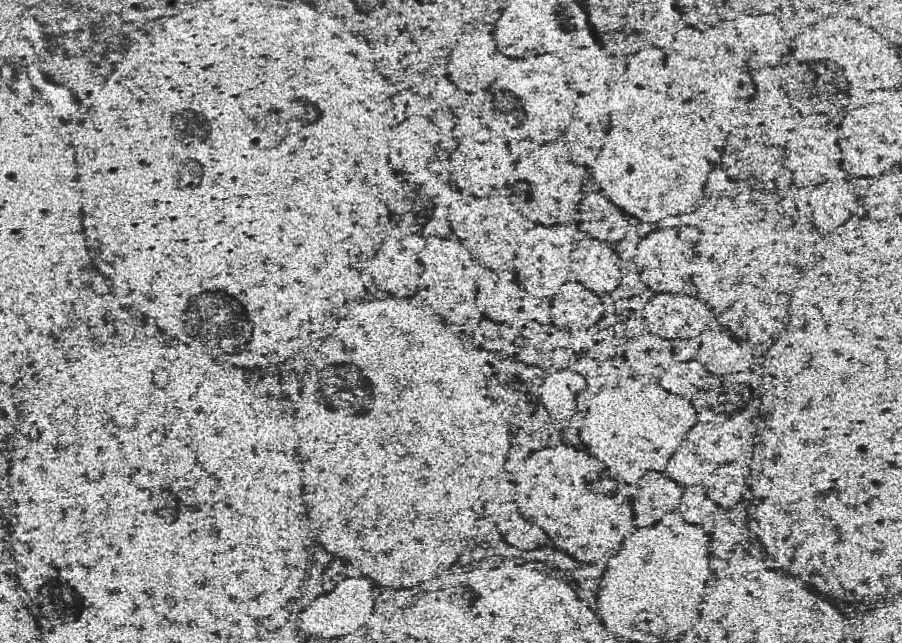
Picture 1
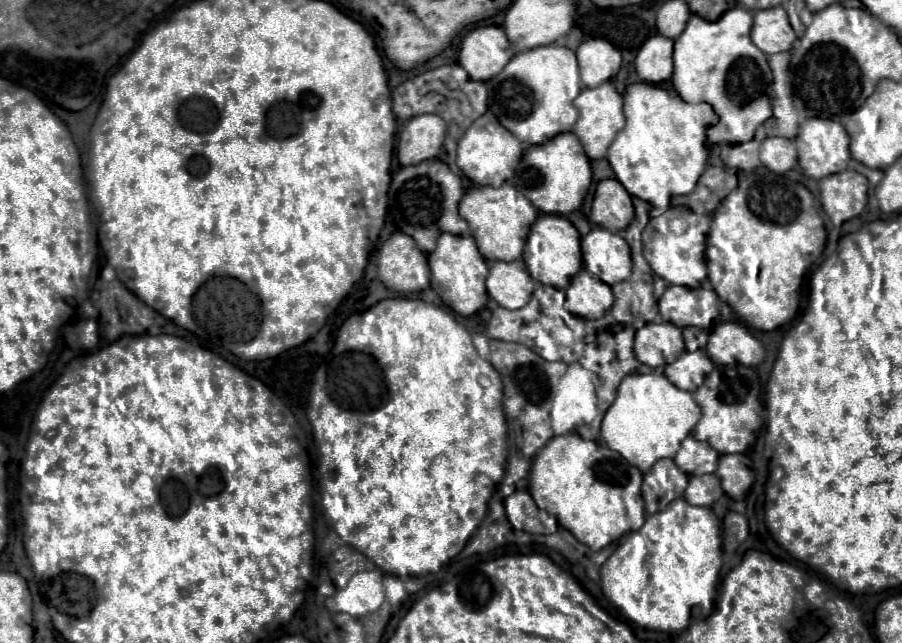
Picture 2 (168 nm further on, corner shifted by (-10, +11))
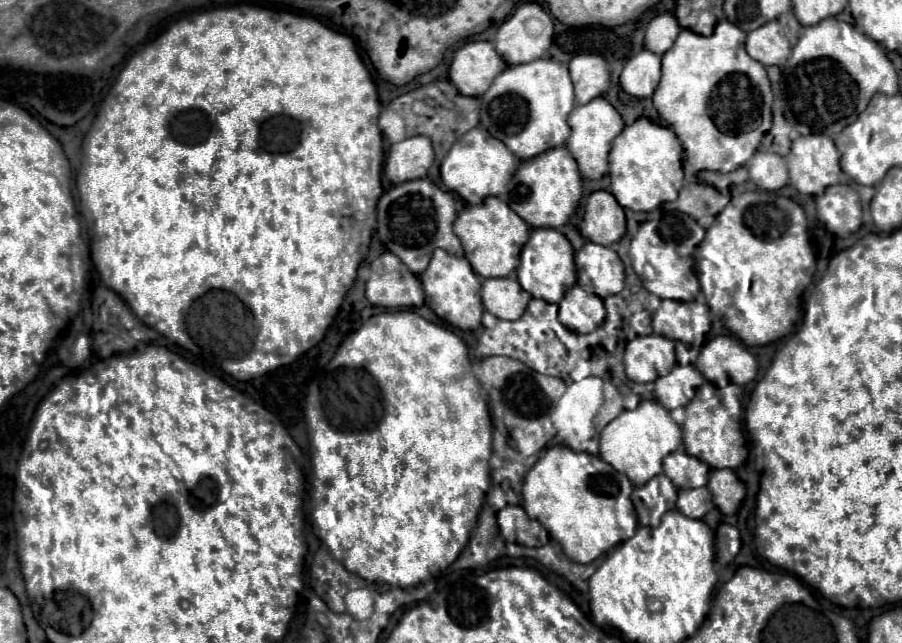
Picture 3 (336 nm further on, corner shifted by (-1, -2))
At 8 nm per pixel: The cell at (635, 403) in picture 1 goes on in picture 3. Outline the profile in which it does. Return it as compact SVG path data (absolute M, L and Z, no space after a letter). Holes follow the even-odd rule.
M641 401L637 409L623 411L601 431L601 459L625 473L633 485L643 485L661 473L663 457L681 445L681 427L671 419L669 411L657 401Z

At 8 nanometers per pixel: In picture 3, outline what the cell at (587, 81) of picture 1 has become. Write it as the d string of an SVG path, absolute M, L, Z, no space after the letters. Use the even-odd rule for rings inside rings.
M583 53L573 57L569 63L569 73L579 105L585 105L595 97L605 95L609 89L609 69L601 55Z

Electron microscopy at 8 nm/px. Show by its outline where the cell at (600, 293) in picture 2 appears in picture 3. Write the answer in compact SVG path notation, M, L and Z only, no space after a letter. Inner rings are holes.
M579 285L569 289L559 303L559 321L575 333L591 333L605 319L603 299L585 293Z

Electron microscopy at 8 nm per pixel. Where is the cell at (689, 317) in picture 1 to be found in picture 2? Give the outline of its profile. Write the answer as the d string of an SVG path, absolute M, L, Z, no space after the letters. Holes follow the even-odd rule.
M668 286L658 300L660 316L666 322L672 322L680 328L696 326L710 330L718 318L720 298L714 290L706 288L686 288L686 286Z

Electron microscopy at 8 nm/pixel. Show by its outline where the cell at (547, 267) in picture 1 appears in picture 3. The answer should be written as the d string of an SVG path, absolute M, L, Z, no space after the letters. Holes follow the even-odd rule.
M533 229L529 241L521 251L521 263L517 267L517 279L521 287L533 297L545 299L547 303L559 303L569 287L577 281L573 263L573 247L557 229Z

